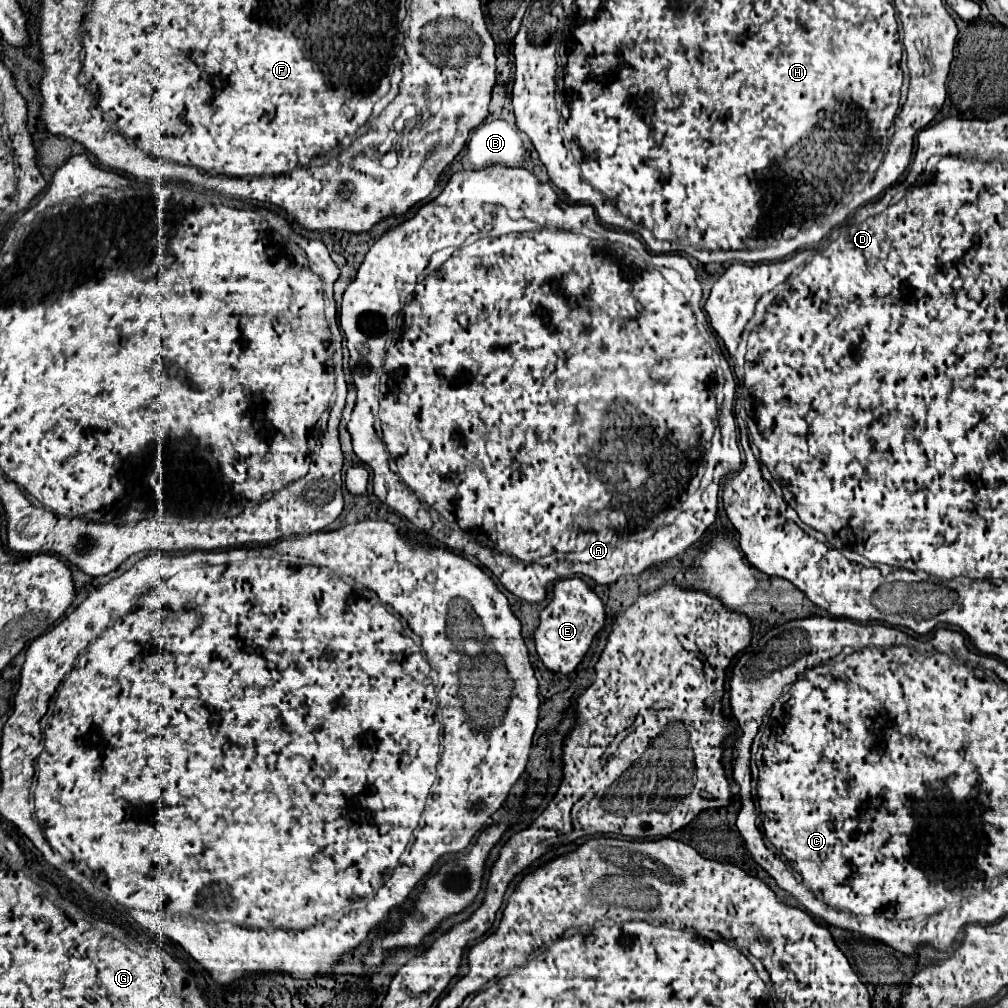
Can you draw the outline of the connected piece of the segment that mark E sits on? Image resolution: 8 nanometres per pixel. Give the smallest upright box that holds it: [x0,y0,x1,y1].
[534,578,606,674]

